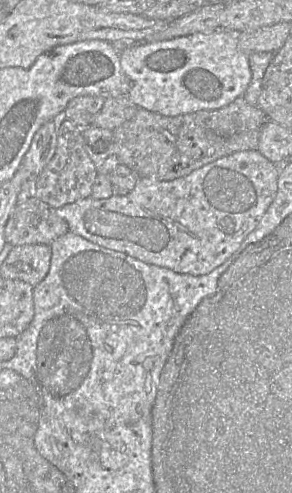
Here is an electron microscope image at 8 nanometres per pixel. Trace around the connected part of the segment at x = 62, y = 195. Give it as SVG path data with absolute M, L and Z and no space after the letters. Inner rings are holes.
M69 119L60 124L55 154L35 179L35 197L54 209L91 197L98 171L85 150L83 130Z

